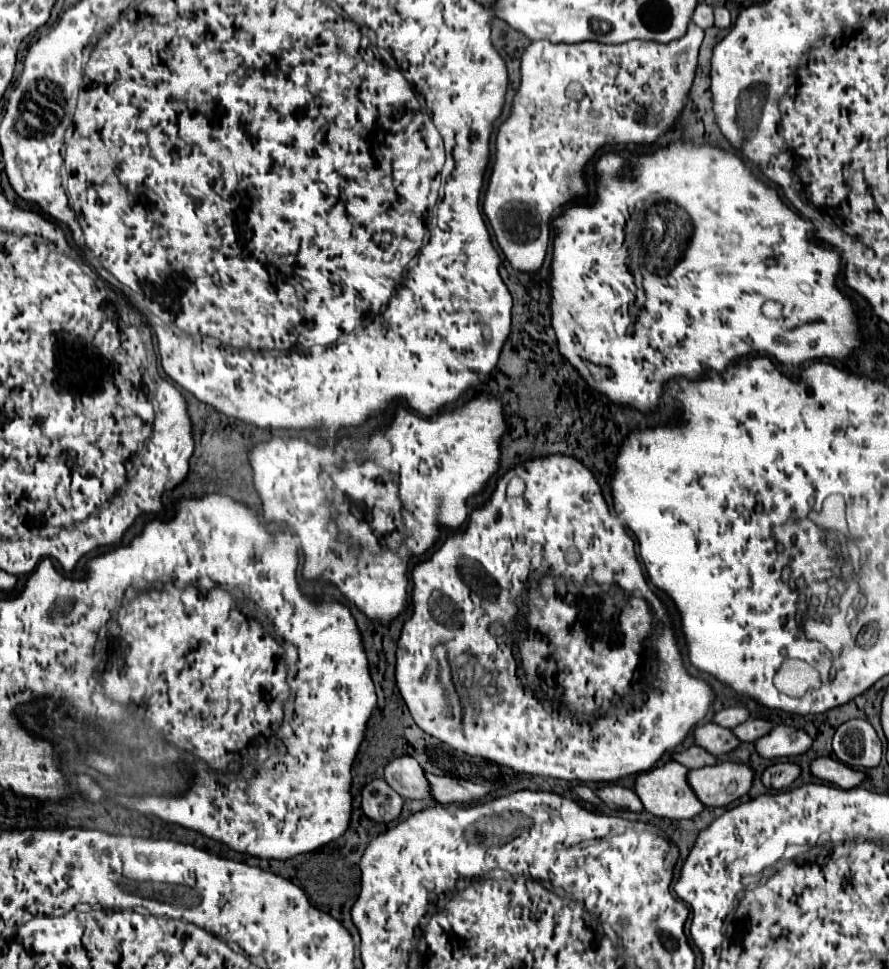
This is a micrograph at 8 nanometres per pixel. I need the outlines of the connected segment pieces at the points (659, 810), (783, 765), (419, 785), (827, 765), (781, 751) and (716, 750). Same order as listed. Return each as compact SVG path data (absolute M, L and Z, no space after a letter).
M667 762L653 770L641 772L635 778L635 794L643 802L643 808L655 816L671 818L671 820L697 816L703 810L703 804L695 798L695 794L691 794L691 788L687 786L687 778L685 778L687 772L689 770L685 766L679 766L677 762Z
M777 762L761 774L761 784L769 790L783 790L799 776L799 766L791 762Z
M411 756L393 758L385 766L385 782L399 792L399 796L409 800L425 800L431 798L427 794L427 780L423 768Z
M817 758L811 762L809 770L815 778L835 784L839 788L855 788L865 778L863 772L851 770L849 766L843 766L839 760L833 760L833 758Z
M773 726L773 730L759 740L755 740L755 752L761 758L789 758L797 754L805 754L811 748L811 738L807 732L791 728L791 726Z
M711 724L695 726L695 730L691 732L691 738L695 746L707 750L713 756L727 754L737 746L735 738L731 738L731 730L723 730L721 726L711 726Z

